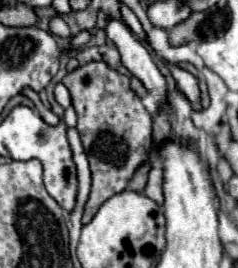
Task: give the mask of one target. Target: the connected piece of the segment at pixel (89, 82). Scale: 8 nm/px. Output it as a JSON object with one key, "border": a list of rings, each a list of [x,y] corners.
{"border":[[[90,61],[78,67],[62,83],[72,95],[72,107],[78,115],[76,129],[92,171],[92,189],[82,217],[82,223],[90,223],[98,207],[114,193],[124,191],[136,167],[146,161],[152,147],[152,117],[140,97],[130,89],[130,77],[118,73],[104,61]]]}

